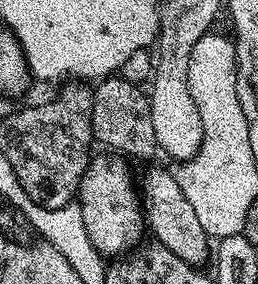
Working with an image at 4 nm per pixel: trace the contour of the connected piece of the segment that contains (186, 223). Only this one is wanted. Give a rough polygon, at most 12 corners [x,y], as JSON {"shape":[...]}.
{"shape":[[168,169],[139,181],[152,240],[204,266],[211,238]]}

